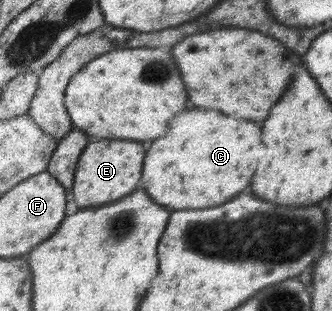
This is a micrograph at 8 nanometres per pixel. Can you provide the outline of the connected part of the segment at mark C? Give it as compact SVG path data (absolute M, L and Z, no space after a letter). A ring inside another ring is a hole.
M187 109L167 125L167 135L155 139L147 151L143 185L151 199L177 211L223 205L251 185L251 165L259 161L261 149L257 123L229 117L217 109Z

